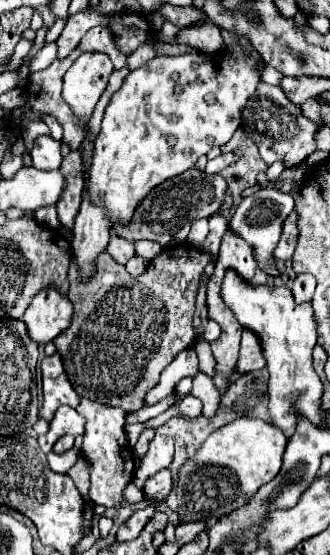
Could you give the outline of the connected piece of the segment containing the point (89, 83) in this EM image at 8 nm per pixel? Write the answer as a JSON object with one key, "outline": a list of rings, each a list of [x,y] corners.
{"outline":[[[81,54],[63,76],[63,98],[75,116],[89,120],[99,102],[113,64],[107,54]]]}

